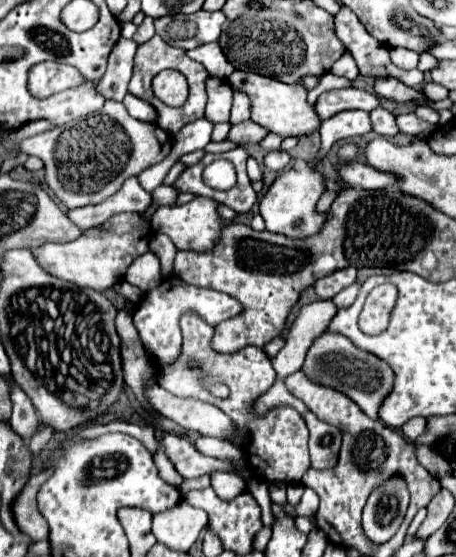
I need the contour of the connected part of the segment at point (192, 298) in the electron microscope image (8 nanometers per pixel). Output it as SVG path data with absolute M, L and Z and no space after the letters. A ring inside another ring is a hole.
M176 275L166 277L166 281L162 281L156 289L150 289L148 295L144 295L144 299L138 303L136 311L134 311L134 325L140 333L142 343L150 349L150 353L158 359L158 365L166 365L172 363L178 353L180 353L180 345L182 345L182 335L180 335L180 319L182 315L190 311L196 313L200 319L204 319L210 325L218 325L234 315L238 315L242 311L242 307L238 305L236 299L222 295L218 291L210 291L210 289L200 289L194 285L184 283L182 279L178 279Z

